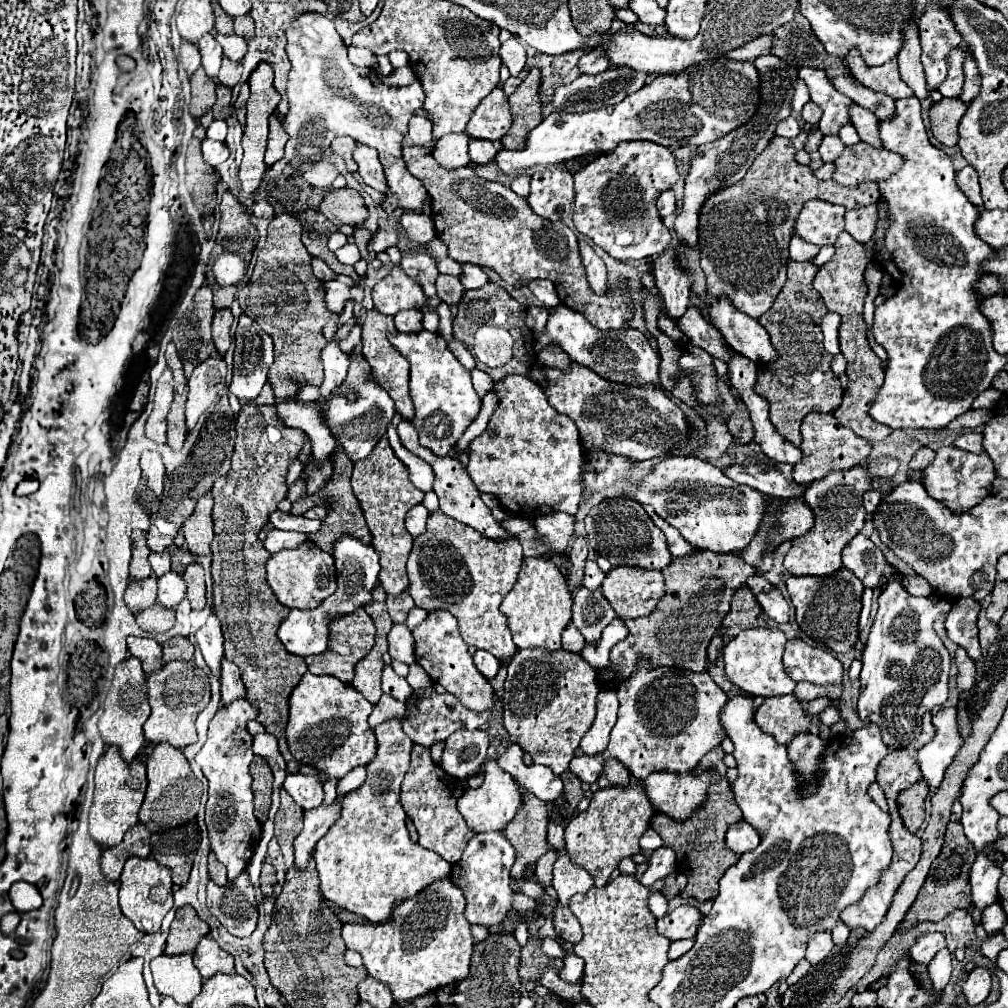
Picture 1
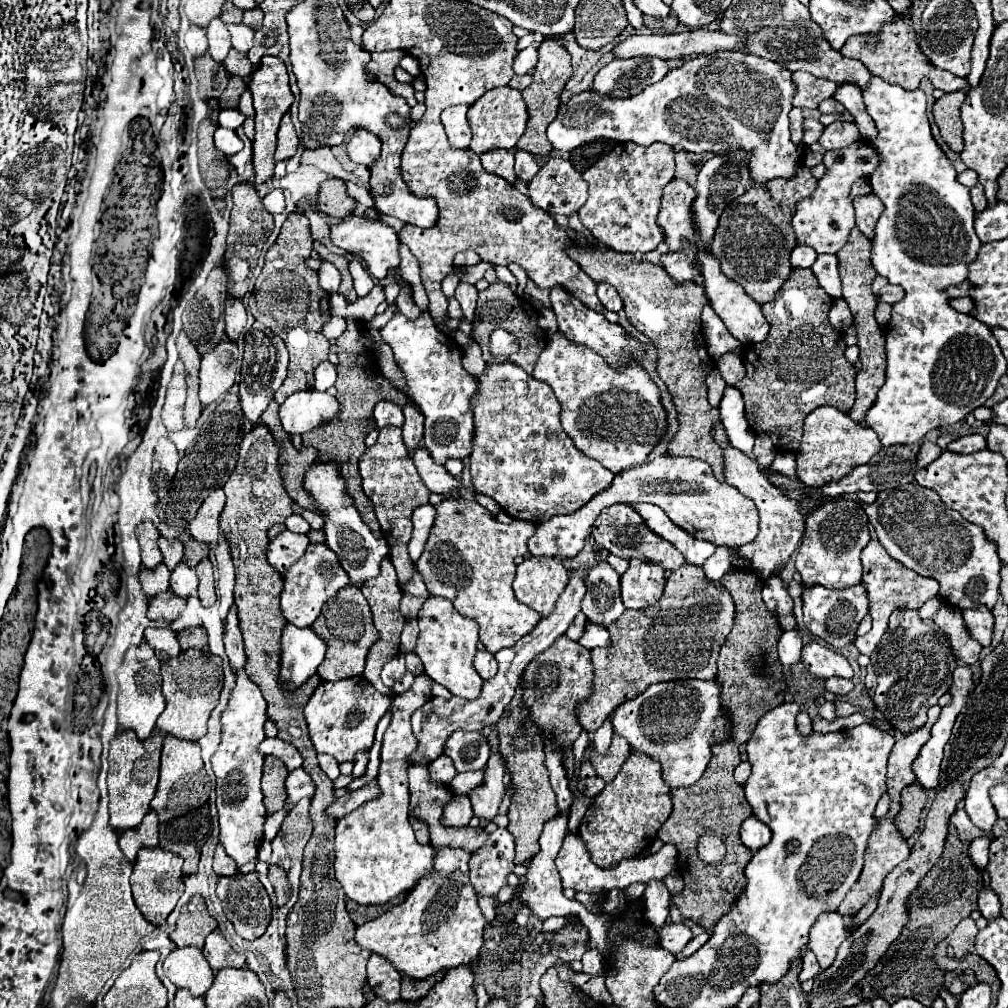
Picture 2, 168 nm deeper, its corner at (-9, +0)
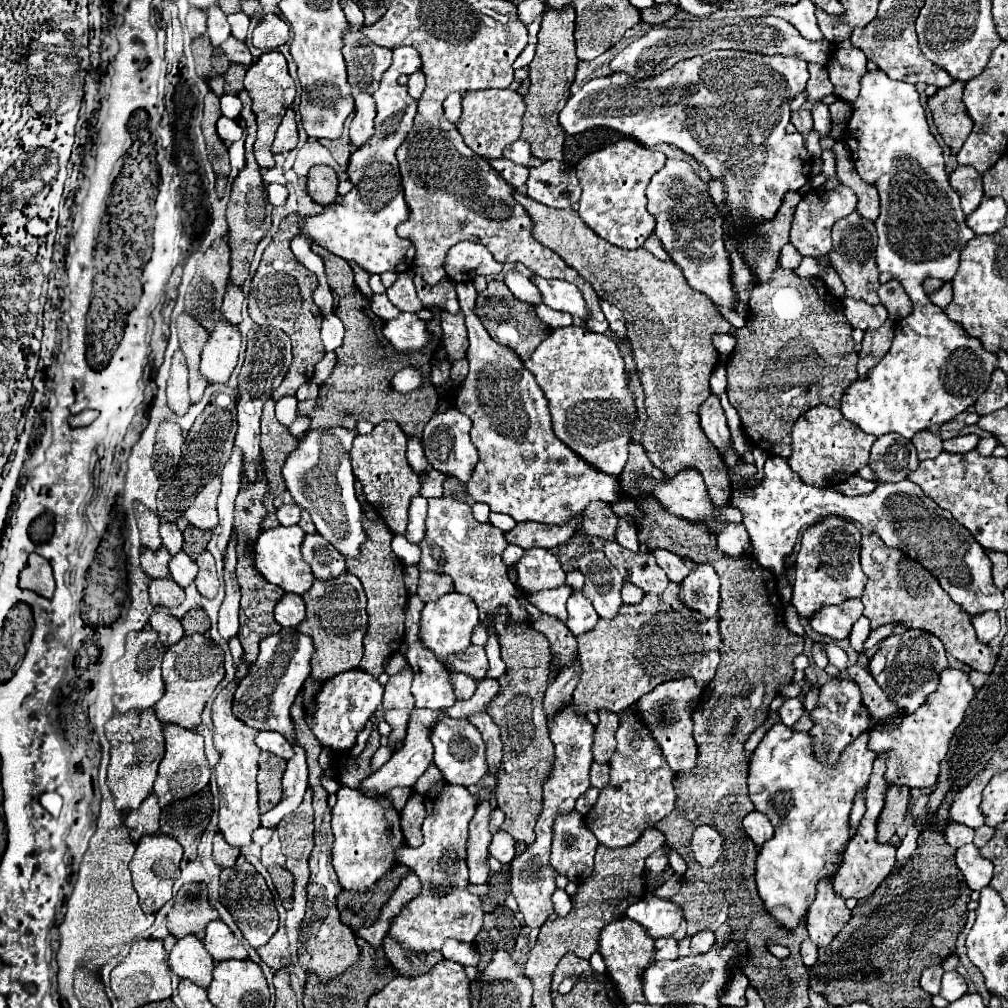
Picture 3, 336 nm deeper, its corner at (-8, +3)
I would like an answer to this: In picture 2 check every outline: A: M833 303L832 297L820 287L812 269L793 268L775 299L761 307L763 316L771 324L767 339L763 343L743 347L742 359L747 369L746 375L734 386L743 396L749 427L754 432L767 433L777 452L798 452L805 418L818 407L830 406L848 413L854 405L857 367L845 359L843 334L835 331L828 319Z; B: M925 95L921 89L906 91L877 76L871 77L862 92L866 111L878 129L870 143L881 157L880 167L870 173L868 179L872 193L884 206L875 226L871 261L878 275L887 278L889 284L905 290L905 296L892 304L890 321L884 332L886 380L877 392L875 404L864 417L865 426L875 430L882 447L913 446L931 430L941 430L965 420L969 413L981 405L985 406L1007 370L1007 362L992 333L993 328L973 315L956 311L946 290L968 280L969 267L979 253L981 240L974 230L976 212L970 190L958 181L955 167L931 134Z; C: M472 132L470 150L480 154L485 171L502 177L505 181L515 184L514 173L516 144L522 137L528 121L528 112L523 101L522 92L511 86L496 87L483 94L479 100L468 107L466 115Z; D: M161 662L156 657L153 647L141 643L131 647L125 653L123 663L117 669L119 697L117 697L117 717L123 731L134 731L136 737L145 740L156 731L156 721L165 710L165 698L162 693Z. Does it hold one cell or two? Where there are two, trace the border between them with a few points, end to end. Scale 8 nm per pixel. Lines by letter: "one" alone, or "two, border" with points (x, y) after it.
A: one
B: one
C: two, border (515, 148), (491, 148), (479, 153)
D: one

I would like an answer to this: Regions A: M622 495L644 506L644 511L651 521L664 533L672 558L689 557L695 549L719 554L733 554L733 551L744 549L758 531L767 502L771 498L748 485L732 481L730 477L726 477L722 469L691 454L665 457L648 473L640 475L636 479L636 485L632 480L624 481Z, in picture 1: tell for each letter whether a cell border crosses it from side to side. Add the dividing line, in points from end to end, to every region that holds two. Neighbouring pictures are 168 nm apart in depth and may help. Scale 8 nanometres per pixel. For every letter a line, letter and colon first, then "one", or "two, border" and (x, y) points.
A: two, border (642, 505), (649, 504), (662, 519), (671, 524), (696, 548)

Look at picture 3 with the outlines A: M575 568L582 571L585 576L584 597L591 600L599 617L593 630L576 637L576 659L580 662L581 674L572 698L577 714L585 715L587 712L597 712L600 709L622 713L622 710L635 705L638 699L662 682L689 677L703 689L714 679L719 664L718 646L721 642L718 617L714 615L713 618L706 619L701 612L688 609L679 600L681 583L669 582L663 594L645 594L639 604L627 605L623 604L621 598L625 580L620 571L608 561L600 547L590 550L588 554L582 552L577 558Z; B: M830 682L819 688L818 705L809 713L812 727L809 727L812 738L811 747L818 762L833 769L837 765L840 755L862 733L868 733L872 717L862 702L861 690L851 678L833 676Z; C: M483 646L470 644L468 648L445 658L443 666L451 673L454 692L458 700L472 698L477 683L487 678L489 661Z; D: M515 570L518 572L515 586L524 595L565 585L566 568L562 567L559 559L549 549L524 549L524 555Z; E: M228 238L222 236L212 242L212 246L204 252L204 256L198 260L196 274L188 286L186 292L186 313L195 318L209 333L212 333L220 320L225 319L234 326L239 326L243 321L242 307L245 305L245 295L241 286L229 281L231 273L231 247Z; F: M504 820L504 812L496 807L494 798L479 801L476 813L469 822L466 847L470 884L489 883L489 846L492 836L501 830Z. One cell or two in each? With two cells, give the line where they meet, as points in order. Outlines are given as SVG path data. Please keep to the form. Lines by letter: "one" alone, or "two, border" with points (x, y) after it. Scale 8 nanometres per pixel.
A: two, border (623, 605), (611, 618), (599, 618)
B: one
C: two, border (450, 672), (456, 670), (468, 674), (477, 682)
D: one
E: two, border (229, 281), (224, 288), (224, 295), (220, 306), (223, 318)
F: two, border (495, 806), (489, 812), (488, 817), (488, 828), (492, 835)

